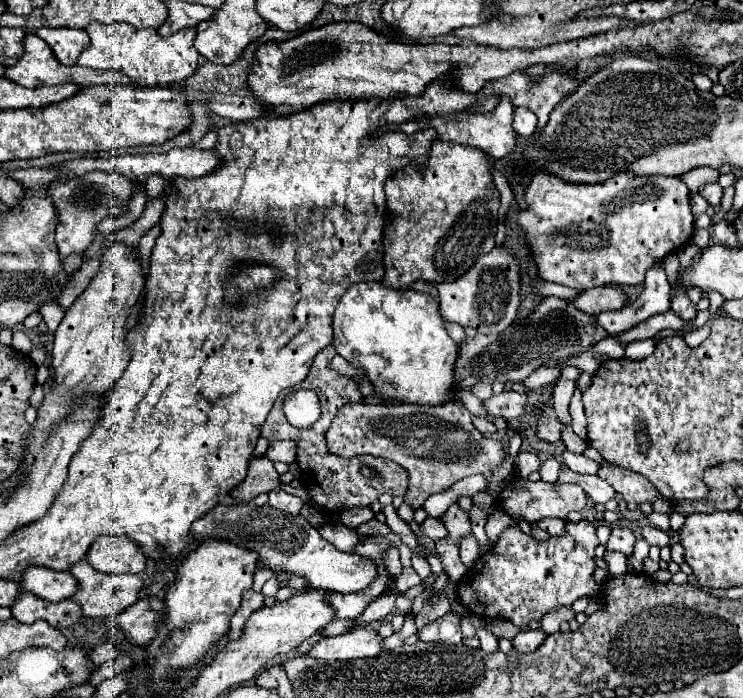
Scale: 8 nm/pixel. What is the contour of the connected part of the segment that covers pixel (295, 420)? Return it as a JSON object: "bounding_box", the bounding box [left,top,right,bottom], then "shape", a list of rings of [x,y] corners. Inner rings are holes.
{"bounding_box":[283,389,321,428],"shape":[[[299,389],[283,402],[287,420],[296,428],[313,425],[321,415],[321,406],[317,394],[312,390]]]}

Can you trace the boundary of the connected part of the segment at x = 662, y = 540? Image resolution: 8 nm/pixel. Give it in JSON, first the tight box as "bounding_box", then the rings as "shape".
{"bounding_box":[641,526,669,548],"shape":[[[643,526],[641,532],[643,532],[643,538],[645,538],[651,546],[659,546],[659,548],[663,548],[663,546],[669,544],[669,536],[667,536],[663,530],[655,528],[655,526]]]}

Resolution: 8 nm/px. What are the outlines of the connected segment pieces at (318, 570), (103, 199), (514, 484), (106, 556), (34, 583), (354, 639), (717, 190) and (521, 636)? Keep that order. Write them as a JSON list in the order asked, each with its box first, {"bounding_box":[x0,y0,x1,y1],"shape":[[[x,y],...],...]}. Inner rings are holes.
[{"bounding_box":[191,502,379,592],"shape":[[[243,502],[243,504],[217,504],[211,512],[207,512],[203,518],[199,518],[195,522],[195,526],[191,528],[195,540],[203,540],[205,536],[211,538],[227,538],[243,548],[251,548],[255,552],[259,552],[261,560],[259,564],[267,564],[271,570],[275,572],[287,572],[287,574],[301,574],[305,576],[313,588],[329,588],[335,592],[359,592],[363,588],[367,588],[369,584],[373,584],[379,576],[377,566],[373,564],[371,558],[363,558],[357,554],[347,554],[347,552],[339,552],[335,550],[327,540],[323,540],[319,536],[319,532],[311,526],[311,522],[303,516],[291,516],[285,512],[279,512],[275,508],[271,508],[269,504],[265,506],[253,506],[251,502]]]},{"bounding_box":[47,170,139,258],"shape":[[[93,170],[83,176],[75,178],[59,178],[51,182],[47,188],[47,196],[51,198],[57,210],[57,228],[55,228],[55,244],[61,258],[71,254],[83,254],[97,234],[97,224],[109,216],[113,216],[113,198],[119,198],[121,204],[129,204],[133,196],[133,188],[137,190],[139,184],[129,180],[125,174]]]},{"bounding_box":[497,470,587,524],"shape":[[[511,470],[509,476],[501,480],[501,492],[497,498],[507,514],[521,516],[531,524],[543,518],[567,518],[571,510],[581,512],[587,506],[587,494],[577,484],[549,484],[543,480],[531,482],[527,478],[521,478],[515,470]]]},{"bounding_box":[87,536,145,574],"shape":[[[101,536],[87,552],[87,562],[99,572],[139,574],[145,570],[145,554],[125,536]]]},{"bounding_box":[21,566,79,602],"shape":[[[43,566],[27,568],[27,572],[23,572],[21,586],[49,602],[67,600],[79,590],[79,582],[73,578],[71,572],[49,570]]]},{"bounding_box":[309,626,383,660],"shape":[[[357,626],[345,634],[331,636],[319,640],[309,656],[321,658],[321,660],[353,660],[353,658],[371,658],[381,654],[383,638],[365,626]]]},{"bounding_box":[699,182,723,206],"shape":[[[715,182],[715,184],[705,184],[699,188],[699,194],[711,204],[711,206],[719,206],[721,204],[721,196],[723,196],[723,188]]]},{"bounding_box":[511,630,545,652],"shape":[[[527,630],[527,632],[519,632],[511,642],[513,642],[513,650],[515,652],[535,652],[539,648],[539,644],[545,640],[545,634],[539,630]]]}]

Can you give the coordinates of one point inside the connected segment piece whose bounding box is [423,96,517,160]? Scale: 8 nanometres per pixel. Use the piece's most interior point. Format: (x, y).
(492, 132)

